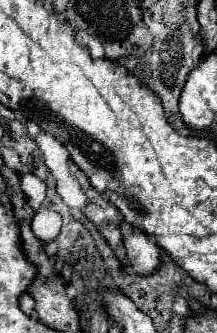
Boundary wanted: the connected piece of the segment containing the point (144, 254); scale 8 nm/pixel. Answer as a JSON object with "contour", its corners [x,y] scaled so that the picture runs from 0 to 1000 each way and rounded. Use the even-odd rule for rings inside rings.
{"contour":[[[618,691],[618,703],[571,703],[571,739],[618,823],[700,829],[728,811],[747,787],[747,751],[700,733],[673,703],[645,691]]]}

